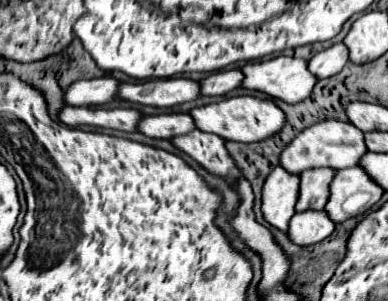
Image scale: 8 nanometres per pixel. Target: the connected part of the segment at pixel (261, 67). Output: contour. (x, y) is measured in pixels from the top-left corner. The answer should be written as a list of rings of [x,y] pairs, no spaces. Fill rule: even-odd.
[[[277,56],[271,60],[245,64],[241,72],[243,88],[263,92],[269,98],[277,98],[287,104],[297,104],[309,98],[317,82],[317,78],[309,74],[305,60],[289,56]]]

